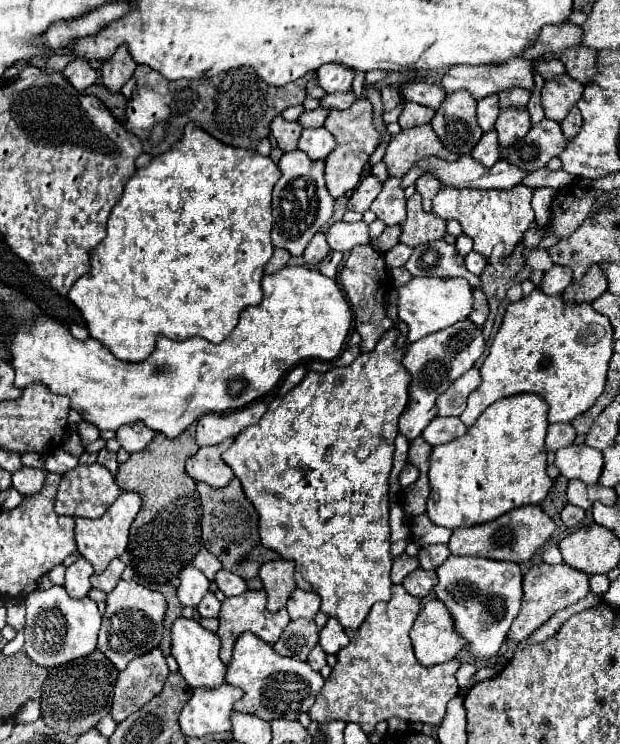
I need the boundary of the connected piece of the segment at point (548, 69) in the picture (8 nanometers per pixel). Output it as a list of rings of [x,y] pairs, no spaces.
[[[555,58],[549,60],[549,62],[545,62],[545,60],[535,62],[533,66],[535,66],[535,72],[539,72],[545,80],[553,80],[553,78],[559,78],[559,76],[565,76],[567,74],[565,64],[559,62],[559,60],[555,60]]]

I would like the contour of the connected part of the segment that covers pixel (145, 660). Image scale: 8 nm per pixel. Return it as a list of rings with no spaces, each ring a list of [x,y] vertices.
[[[161,648],[151,650],[151,654],[143,654],[143,658],[135,658],[135,662],[129,662],[127,668],[119,672],[111,716],[121,722],[129,714],[137,712],[143,704],[161,692],[167,674],[169,668]]]

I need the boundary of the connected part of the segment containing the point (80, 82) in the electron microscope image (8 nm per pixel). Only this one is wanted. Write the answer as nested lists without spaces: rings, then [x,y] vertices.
[[[85,58],[73,60],[73,62],[63,70],[63,76],[65,76],[79,92],[87,90],[87,88],[89,88],[91,84],[95,84],[97,78],[99,78],[97,70],[93,70]]]

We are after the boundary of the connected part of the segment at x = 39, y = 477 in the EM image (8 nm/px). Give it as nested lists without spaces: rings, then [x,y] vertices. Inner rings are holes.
[[[23,466],[21,470],[13,472],[13,488],[17,492],[21,492],[23,496],[37,494],[37,492],[41,492],[41,488],[45,484],[45,476],[47,476],[45,470]]]

